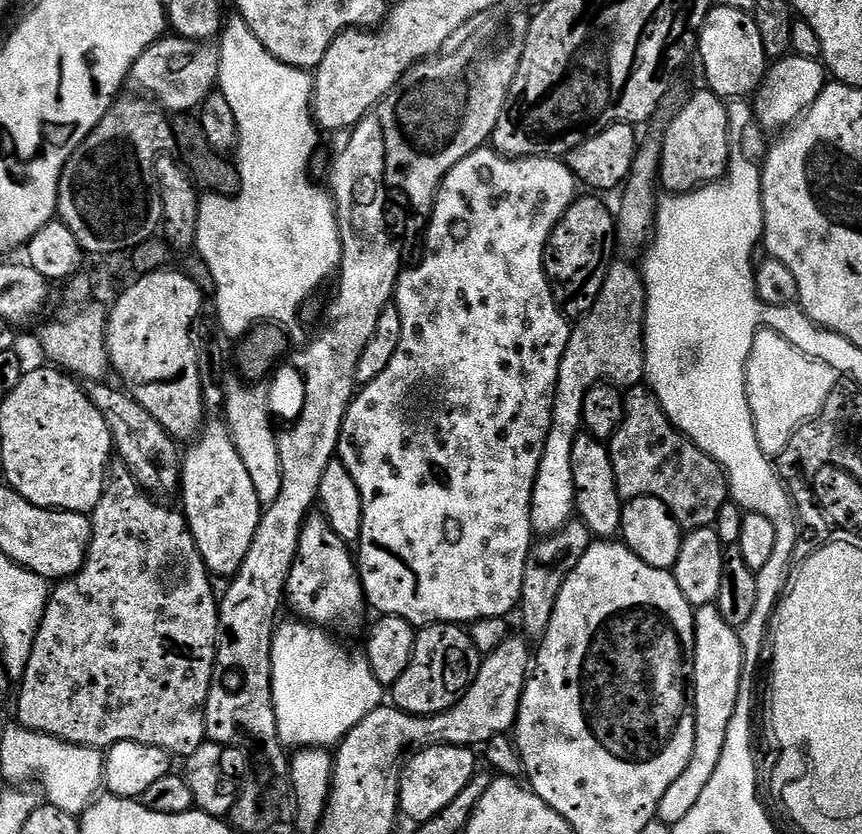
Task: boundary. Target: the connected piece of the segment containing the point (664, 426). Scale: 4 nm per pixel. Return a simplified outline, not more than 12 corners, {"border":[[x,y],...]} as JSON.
{"border":[[647,387],[607,447],[620,499],[658,498],[681,529],[713,527],[724,469]]}

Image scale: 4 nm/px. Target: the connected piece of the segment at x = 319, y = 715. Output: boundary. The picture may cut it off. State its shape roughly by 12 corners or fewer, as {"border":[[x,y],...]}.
{"border":[[281,623],[272,693],[285,749],[339,745],[385,703],[367,663]]}

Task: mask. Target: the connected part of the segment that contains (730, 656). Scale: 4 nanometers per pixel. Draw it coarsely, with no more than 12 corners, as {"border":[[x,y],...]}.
{"border":[[717,605],[695,611],[695,742],[668,796],[695,798],[722,756],[744,656]]}

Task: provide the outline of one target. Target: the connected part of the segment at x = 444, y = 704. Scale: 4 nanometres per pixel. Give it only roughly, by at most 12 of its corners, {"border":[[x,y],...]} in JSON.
{"border":[[459,624],[416,633],[413,658],[390,688],[414,716],[453,708],[482,659]]}

